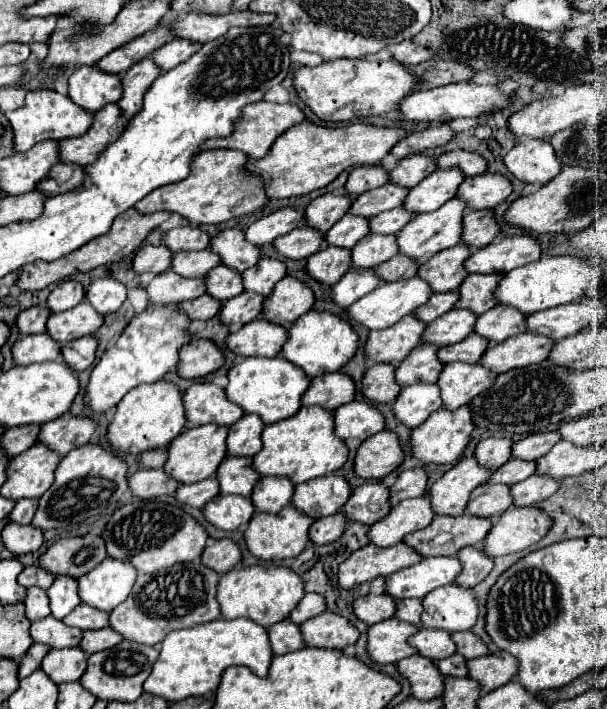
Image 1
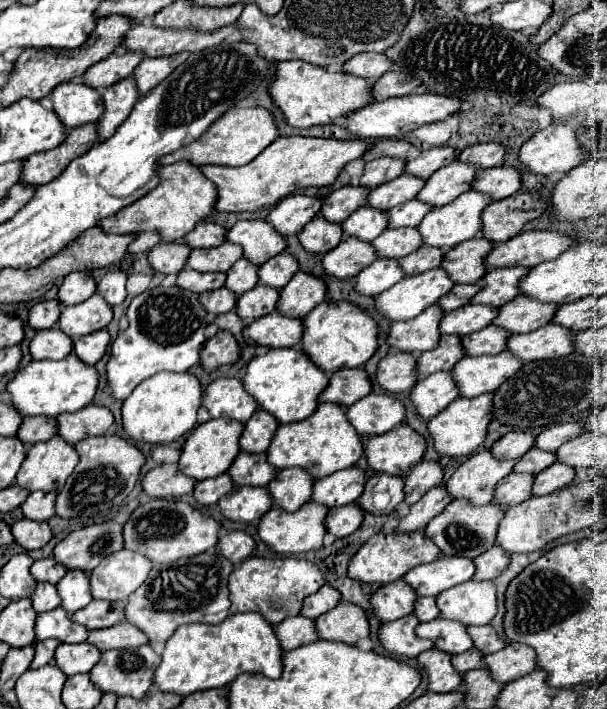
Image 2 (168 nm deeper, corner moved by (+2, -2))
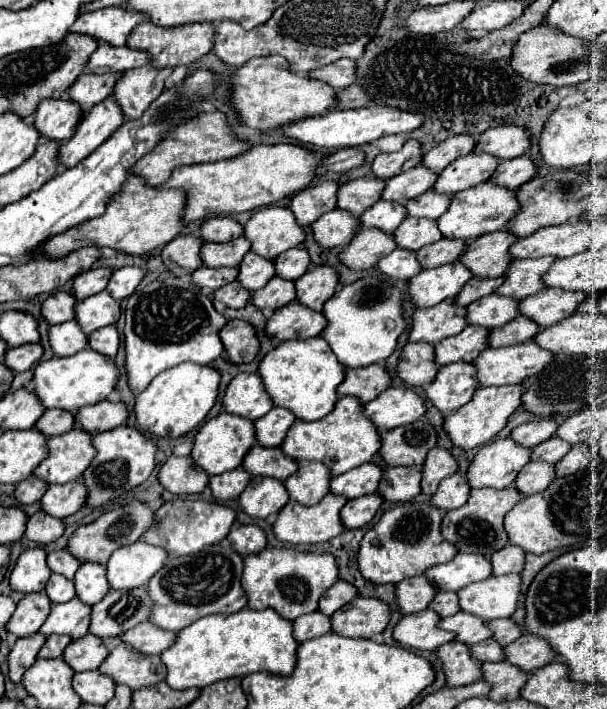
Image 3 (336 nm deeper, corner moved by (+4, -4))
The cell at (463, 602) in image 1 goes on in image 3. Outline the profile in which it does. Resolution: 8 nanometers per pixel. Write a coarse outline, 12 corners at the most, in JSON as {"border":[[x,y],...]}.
{"border":[[520,575],[488,577],[456,591],[460,611],[510,617]]}

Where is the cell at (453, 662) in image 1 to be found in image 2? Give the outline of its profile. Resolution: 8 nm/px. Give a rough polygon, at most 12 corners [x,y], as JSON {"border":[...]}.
{"border":[[468,649],[452,657],[460,673],[486,667],[480,649]]}

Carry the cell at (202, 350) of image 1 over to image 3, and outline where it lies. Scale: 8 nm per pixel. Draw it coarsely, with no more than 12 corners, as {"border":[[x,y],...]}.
{"border":[[232,319],[220,331],[230,363],[250,363],[258,339],[250,323]]}

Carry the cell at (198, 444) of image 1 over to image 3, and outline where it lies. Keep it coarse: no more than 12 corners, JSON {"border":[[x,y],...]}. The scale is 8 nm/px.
{"border":[[220,413],[190,457],[212,475],[236,469],[256,441],[250,419]]}

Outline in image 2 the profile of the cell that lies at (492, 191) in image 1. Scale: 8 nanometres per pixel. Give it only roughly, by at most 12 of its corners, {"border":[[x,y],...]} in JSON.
{"border":[[516,167],[482,169],[474,189],[494,201],[520,189]]}

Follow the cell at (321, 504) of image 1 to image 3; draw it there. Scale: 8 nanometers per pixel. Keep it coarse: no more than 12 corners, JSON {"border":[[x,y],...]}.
{"border":[[374,463],[332,477],[330,493],[346,499],[378,489],[382,469]]}

